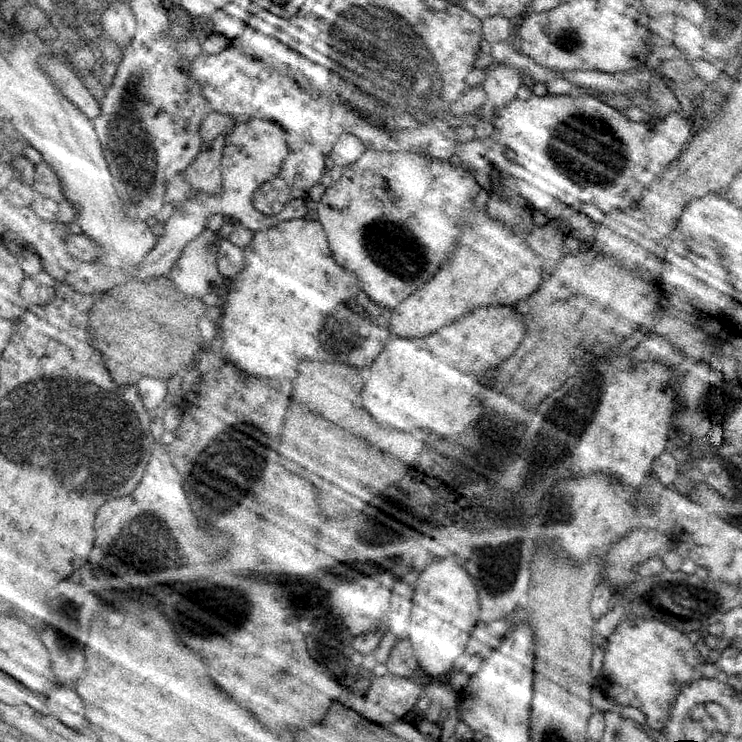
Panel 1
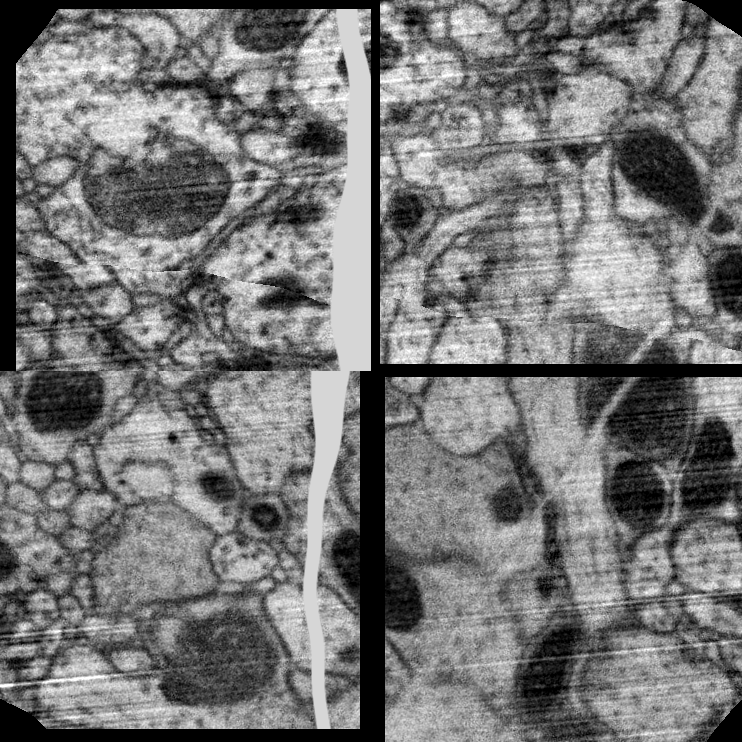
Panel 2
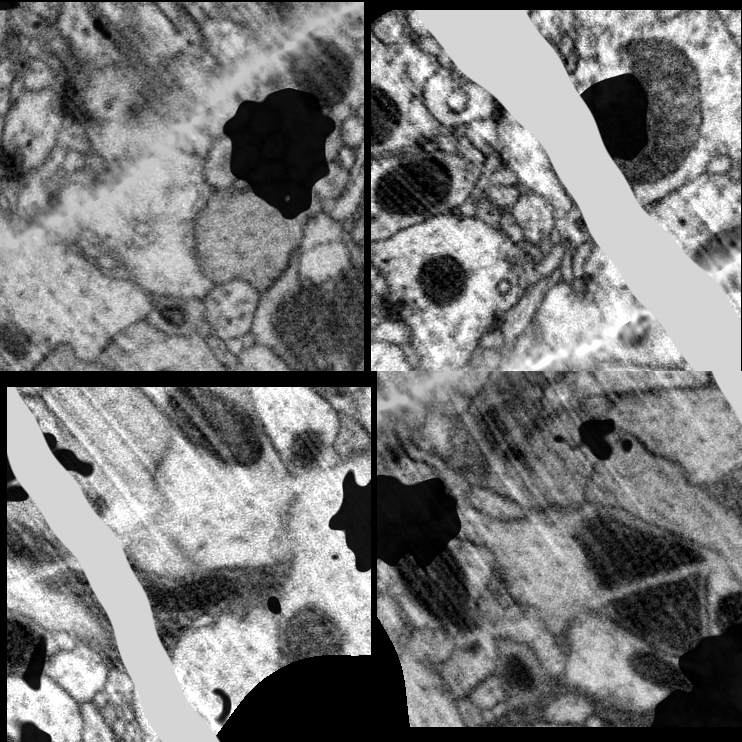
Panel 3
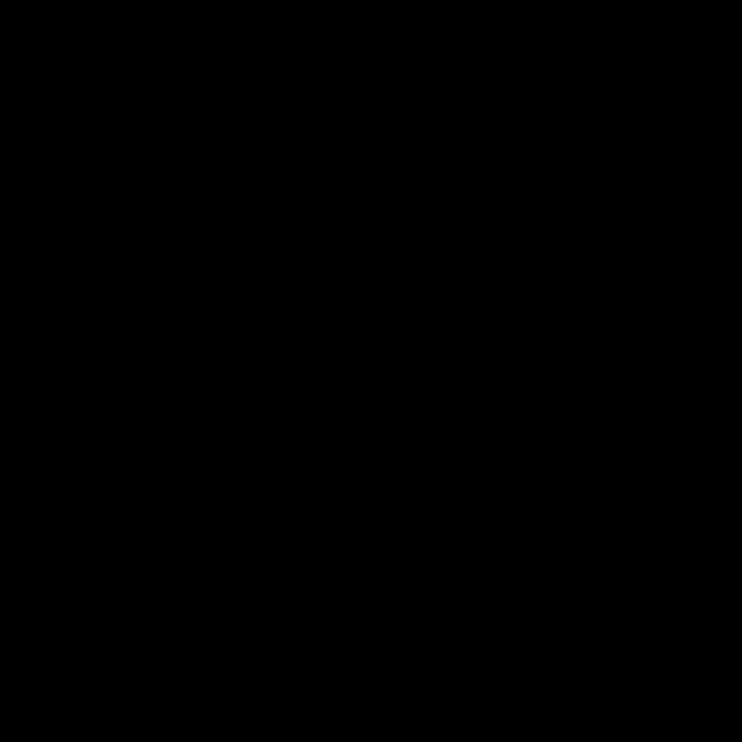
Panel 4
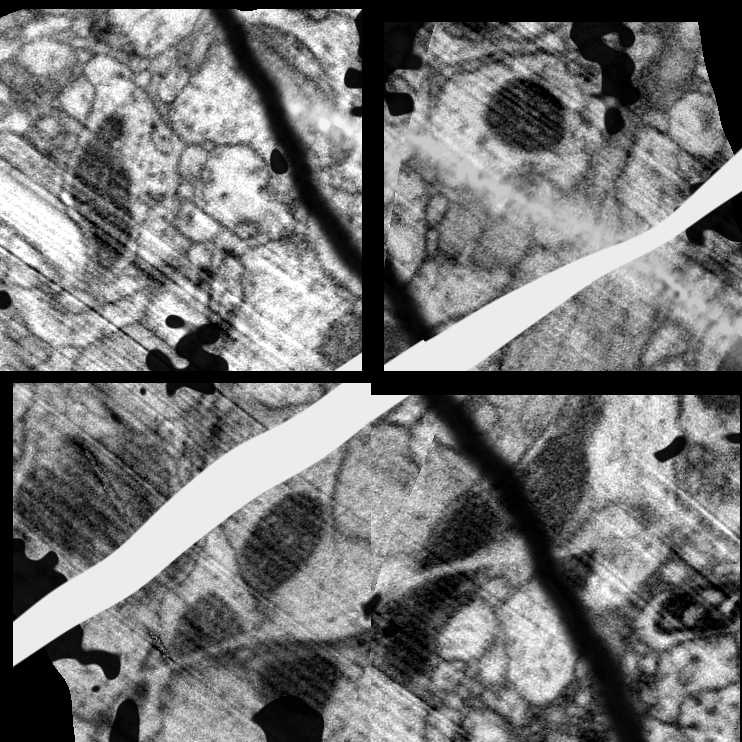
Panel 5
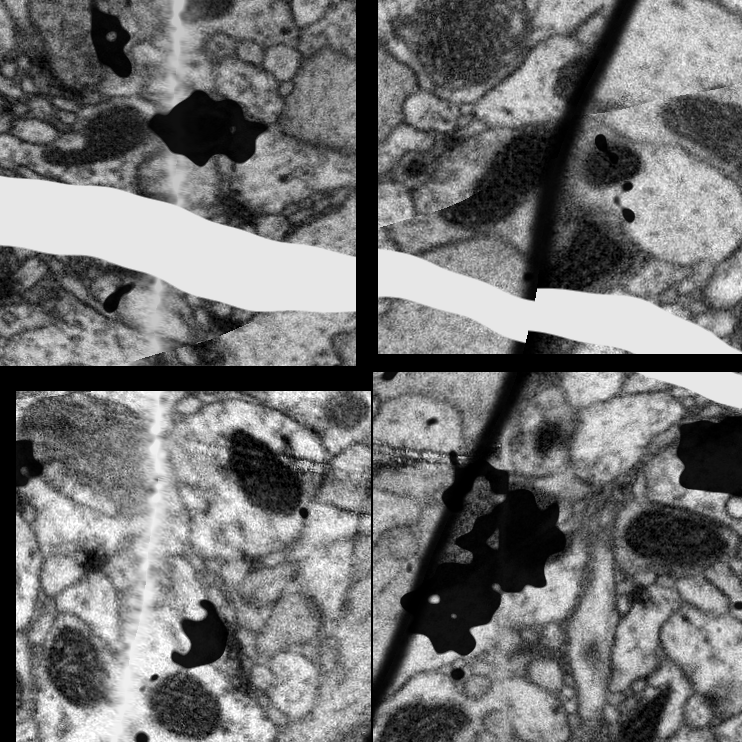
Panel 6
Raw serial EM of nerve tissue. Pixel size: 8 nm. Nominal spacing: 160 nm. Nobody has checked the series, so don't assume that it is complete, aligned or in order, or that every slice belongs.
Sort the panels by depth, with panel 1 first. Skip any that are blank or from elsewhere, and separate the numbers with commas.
1, 5, 6, 3, 2

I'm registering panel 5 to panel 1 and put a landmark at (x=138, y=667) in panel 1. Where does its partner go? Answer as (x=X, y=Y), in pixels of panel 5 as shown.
(x=217, y=736)

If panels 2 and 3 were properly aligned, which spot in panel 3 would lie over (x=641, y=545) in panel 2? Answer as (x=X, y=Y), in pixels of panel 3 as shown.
(x=63, y=675)

